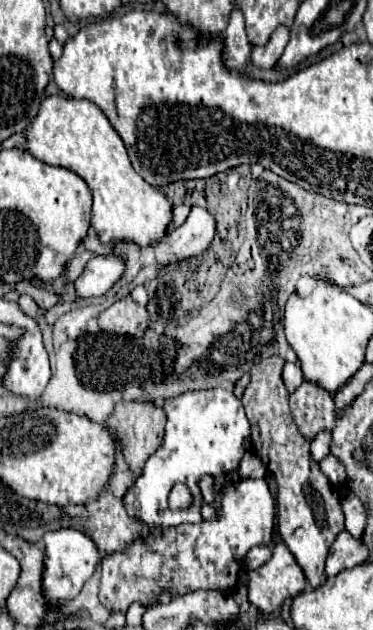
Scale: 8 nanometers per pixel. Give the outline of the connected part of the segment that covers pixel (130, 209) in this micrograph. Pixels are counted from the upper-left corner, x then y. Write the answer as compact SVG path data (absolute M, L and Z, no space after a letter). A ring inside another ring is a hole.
M60 95L44 97L44 101L40 101L40 113L32 119L32 125L24 129L24 137L30 155L42 163L66 167L88 183L94 195L92 227L102 243L126 239L146 247L164 239L172 219L170 201L134 171L124 141L92 101Z

